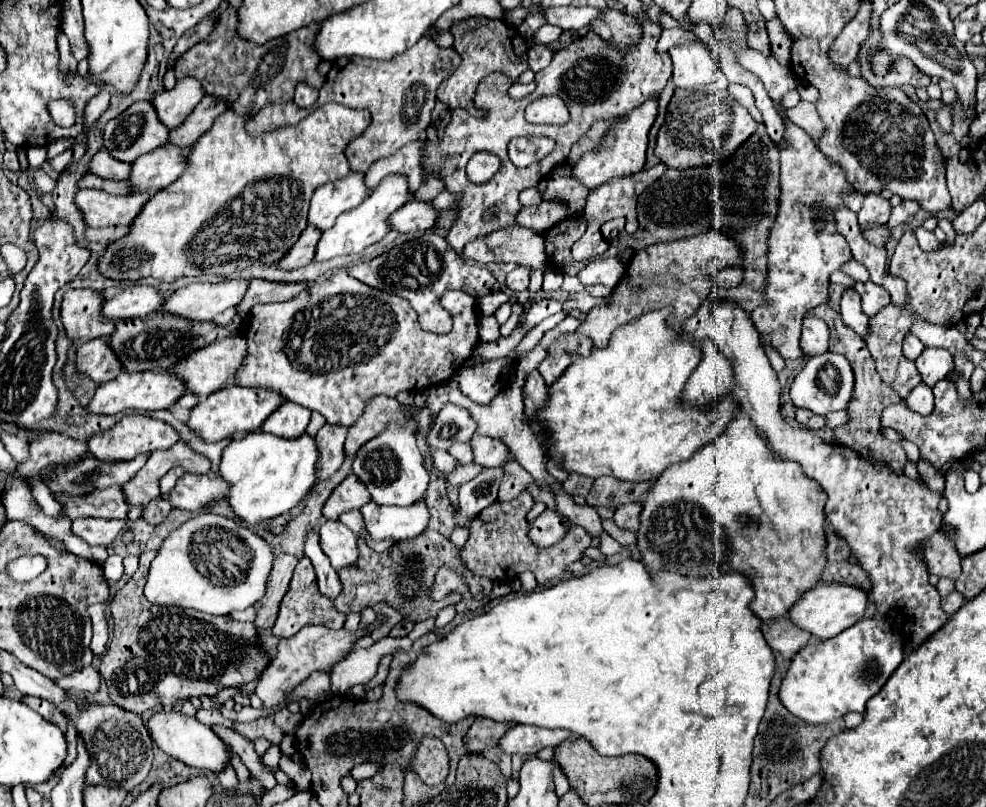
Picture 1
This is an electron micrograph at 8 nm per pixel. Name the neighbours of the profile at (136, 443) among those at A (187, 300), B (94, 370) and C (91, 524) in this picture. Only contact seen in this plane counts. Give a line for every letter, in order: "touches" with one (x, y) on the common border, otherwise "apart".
A: apart
B: apart
C: apart

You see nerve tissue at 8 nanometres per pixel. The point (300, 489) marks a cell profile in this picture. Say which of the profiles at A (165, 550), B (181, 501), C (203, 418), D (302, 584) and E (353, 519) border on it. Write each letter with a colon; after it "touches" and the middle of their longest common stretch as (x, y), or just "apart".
A: touches (246, 524)
B: touches (228, 485)
C: touches (249, 432)
D: apart
E: apart

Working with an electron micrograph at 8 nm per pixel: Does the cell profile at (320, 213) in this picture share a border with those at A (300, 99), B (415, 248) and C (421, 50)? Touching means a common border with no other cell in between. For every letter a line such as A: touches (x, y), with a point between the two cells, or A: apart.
A: apart
B: apart
C: touches (357, 172)

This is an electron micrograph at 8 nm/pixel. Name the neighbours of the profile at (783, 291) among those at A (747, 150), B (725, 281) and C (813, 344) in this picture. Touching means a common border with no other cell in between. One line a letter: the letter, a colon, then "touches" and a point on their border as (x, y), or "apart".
A: touches (768, 233)
B: apart
C: touches (800, 336)

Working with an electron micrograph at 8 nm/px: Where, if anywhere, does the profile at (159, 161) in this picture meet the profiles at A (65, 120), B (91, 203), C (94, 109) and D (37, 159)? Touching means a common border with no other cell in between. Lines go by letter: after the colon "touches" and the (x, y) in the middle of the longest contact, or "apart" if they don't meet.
A: apart
B: touches (140, 193)
C: apart
D: apart

